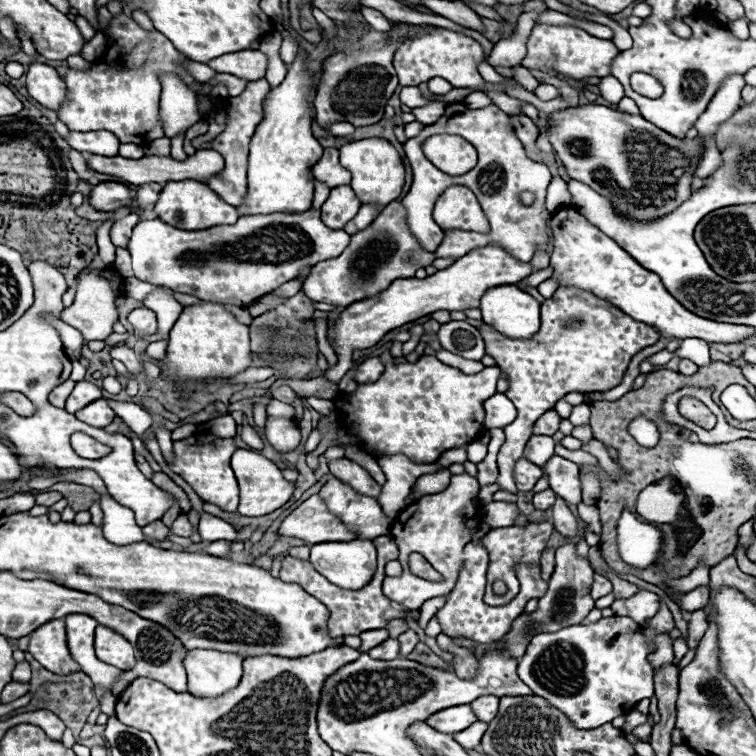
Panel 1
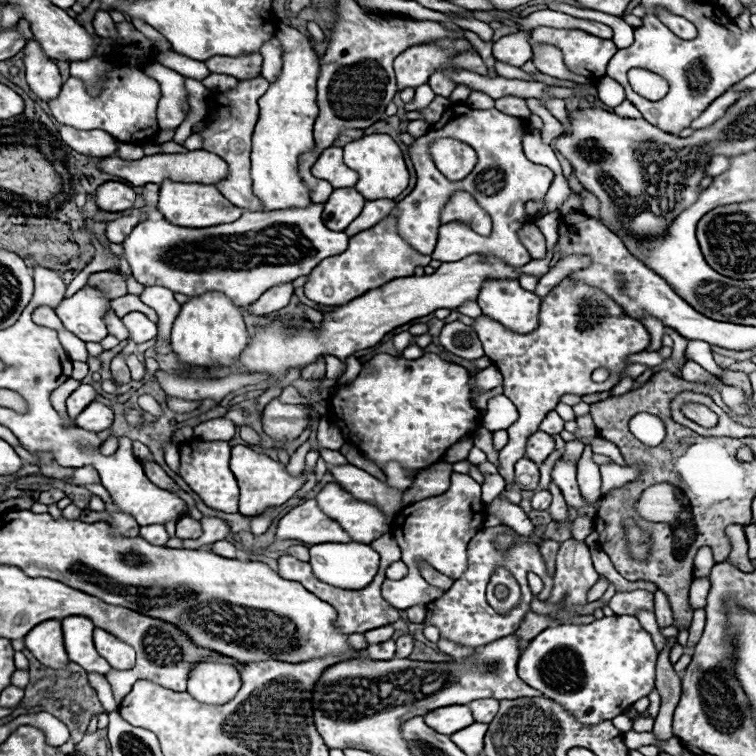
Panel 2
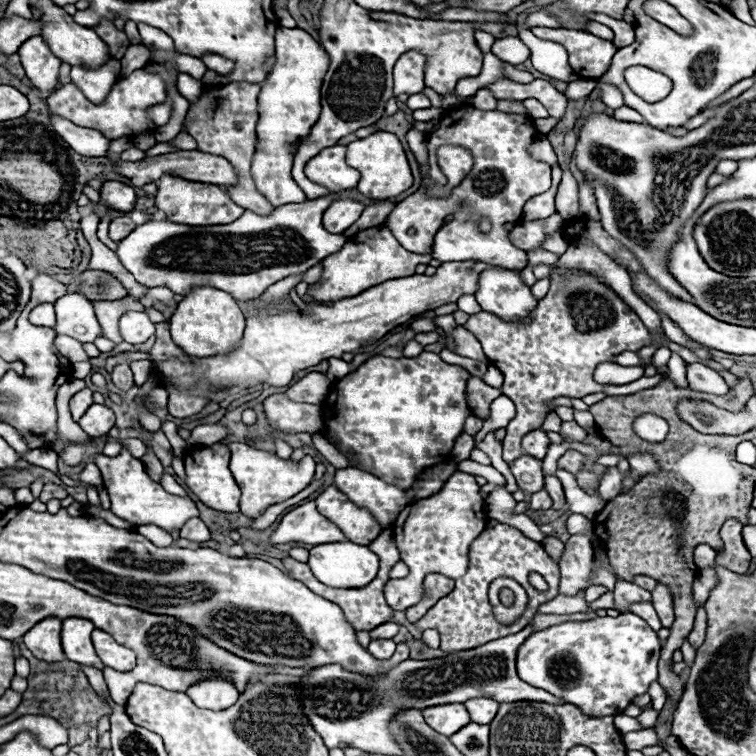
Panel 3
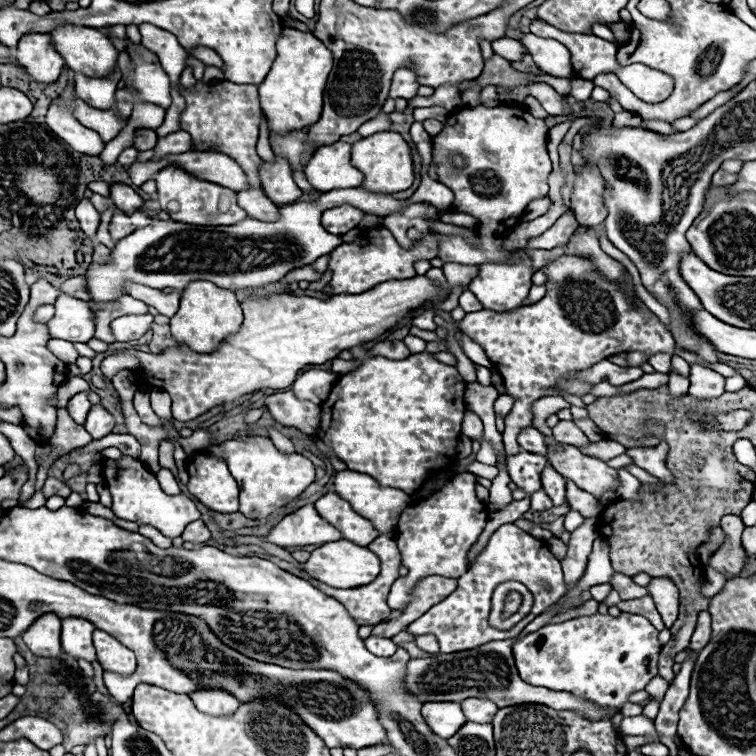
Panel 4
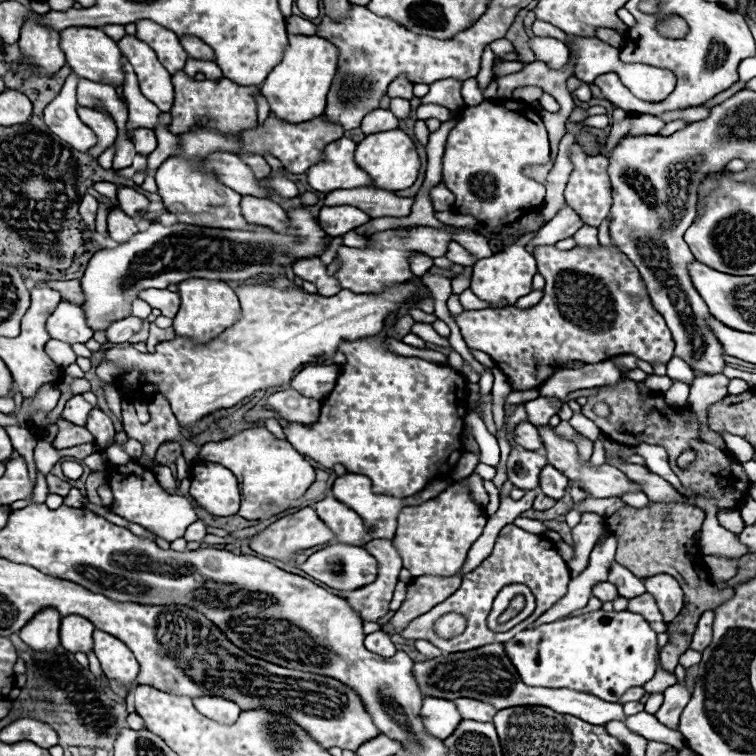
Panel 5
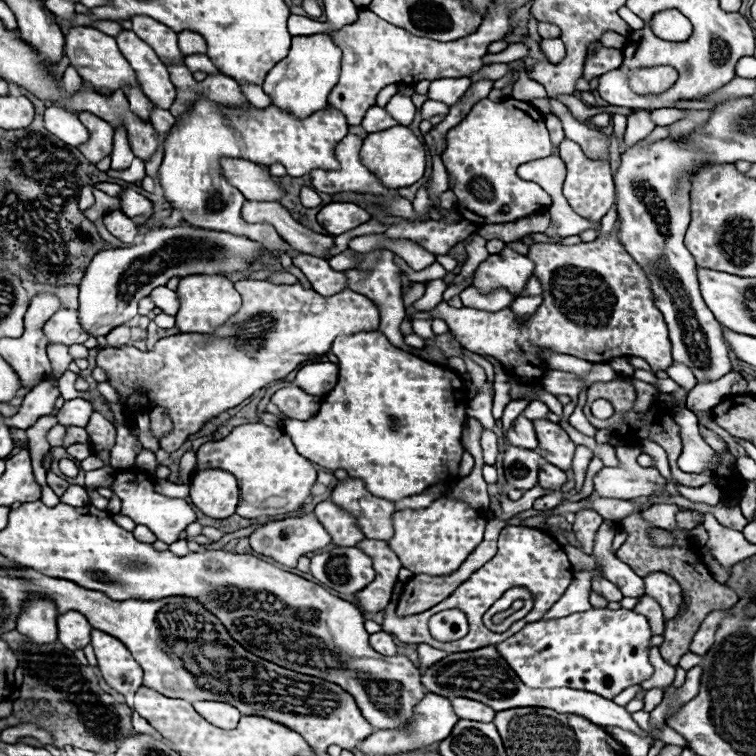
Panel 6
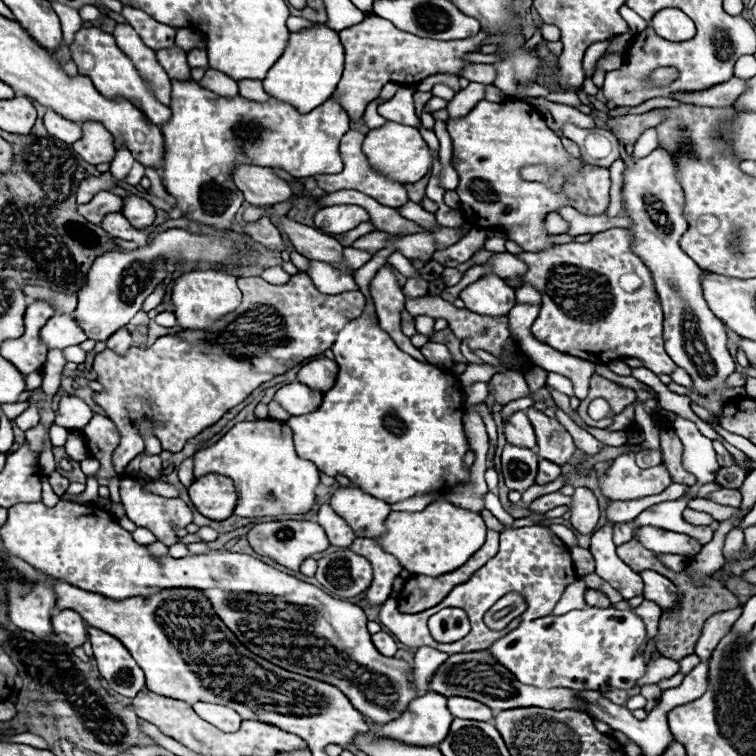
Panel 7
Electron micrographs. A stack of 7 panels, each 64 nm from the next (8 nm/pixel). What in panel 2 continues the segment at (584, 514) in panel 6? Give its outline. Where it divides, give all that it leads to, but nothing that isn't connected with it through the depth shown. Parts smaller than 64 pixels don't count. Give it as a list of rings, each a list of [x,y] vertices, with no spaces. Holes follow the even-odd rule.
[[[566,540],[560,544],[556,558],[554,586],[550,592],[548,604],[566,604],[566,606],[584,606],[588,604],[586,594],[588,586],[596,582],[598,574],[592,568],[590,550],[586,544]]]

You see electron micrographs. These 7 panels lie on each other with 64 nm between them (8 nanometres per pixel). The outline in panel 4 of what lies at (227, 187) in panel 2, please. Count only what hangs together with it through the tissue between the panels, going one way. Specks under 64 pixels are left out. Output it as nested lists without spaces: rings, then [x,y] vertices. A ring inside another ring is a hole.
[[[198,81],[198,84],[186,92],[182,90],[182,96],[186,100],[186,108],[182,112],[182,118],[180,118],[180,126],[184,132],[188,132],[194,140],[194,148],[196,150],[210,150],[210,152],[220,152],[220,154],[226,154],[230,156],[232,160],[236,160],[244,172],[246,172],[246,178],[248,178],[248,190],[240,190],[236,192],[236,200],[238,200],[238,206],[242,206],[246,210],[248,216],[252,218],[262,218],[264,222],[274,222],[276,220],[276,214],[278,214],[278,206],[274,202],[270,202],[262,188],[260,188],[260,182],[258,182],[258,166],[260,166],[260,156],[256,154],[256,142],[258,142],[258,126],[260,126],[260,104],[258,104],[258,86],[254,84],[234,84],[234,82],[216,82],[214,86],[212,84],[206,84],[204,81]]]

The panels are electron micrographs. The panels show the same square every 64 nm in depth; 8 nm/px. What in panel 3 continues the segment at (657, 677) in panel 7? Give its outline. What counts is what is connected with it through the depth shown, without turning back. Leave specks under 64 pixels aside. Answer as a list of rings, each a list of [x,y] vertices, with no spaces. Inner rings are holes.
[[[654,682],[652,686],[650,686],[650,690],[648,690],[648,694],[650,694],[650,698],[652,698],[652,708],[654,710],[662,710],[662,706],[666,704],[666,694],[664,694],[664,690],[662,690],[662,686],[658,684],[658,682]]]

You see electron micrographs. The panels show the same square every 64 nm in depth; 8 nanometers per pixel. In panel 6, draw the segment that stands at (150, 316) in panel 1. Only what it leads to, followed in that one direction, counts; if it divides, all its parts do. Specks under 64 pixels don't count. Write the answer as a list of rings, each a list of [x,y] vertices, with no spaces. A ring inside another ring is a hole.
[[[124,322],[120,326],[116,326],[112,330],[112,334],[106,336],[108,338],[108,346],[124,346],[130,342],[130,324]]]

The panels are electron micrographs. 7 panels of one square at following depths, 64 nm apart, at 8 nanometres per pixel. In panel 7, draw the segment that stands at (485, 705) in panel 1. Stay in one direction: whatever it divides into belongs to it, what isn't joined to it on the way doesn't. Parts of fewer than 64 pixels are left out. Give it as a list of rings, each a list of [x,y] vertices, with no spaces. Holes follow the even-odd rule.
[[[450,696],[448,698],[448,708],[454,714],[454,718],[462,720],[478,720],[478,722],[490,722],[494,718],[492,708],[484,706],[478,700],[464,698],[464,696]]]

